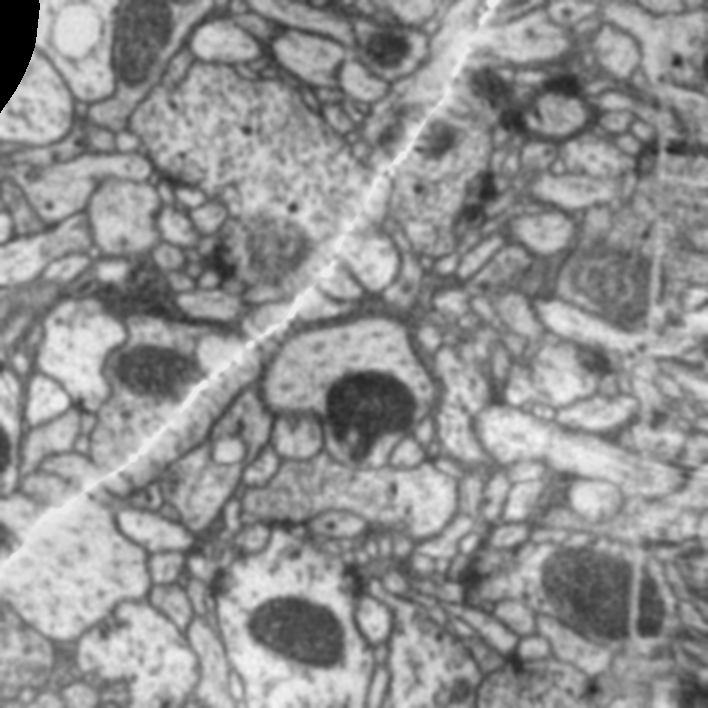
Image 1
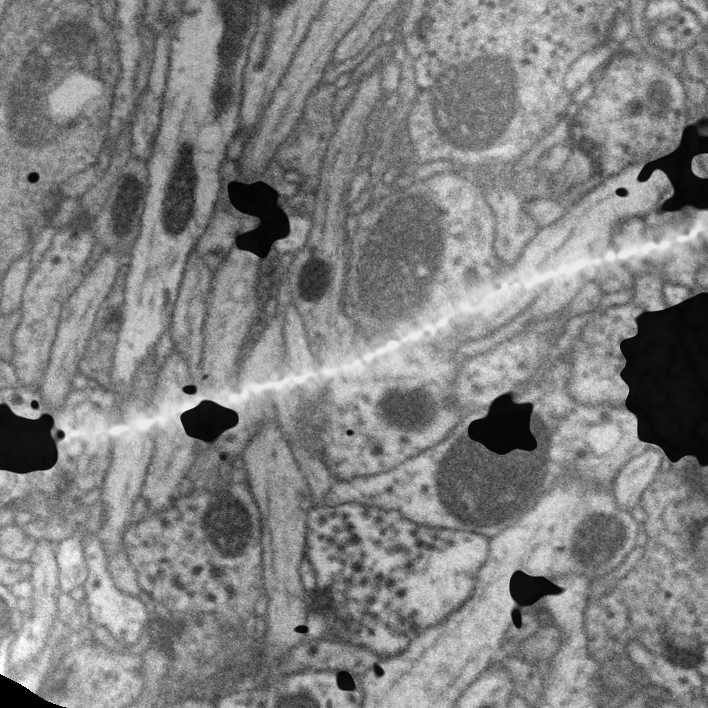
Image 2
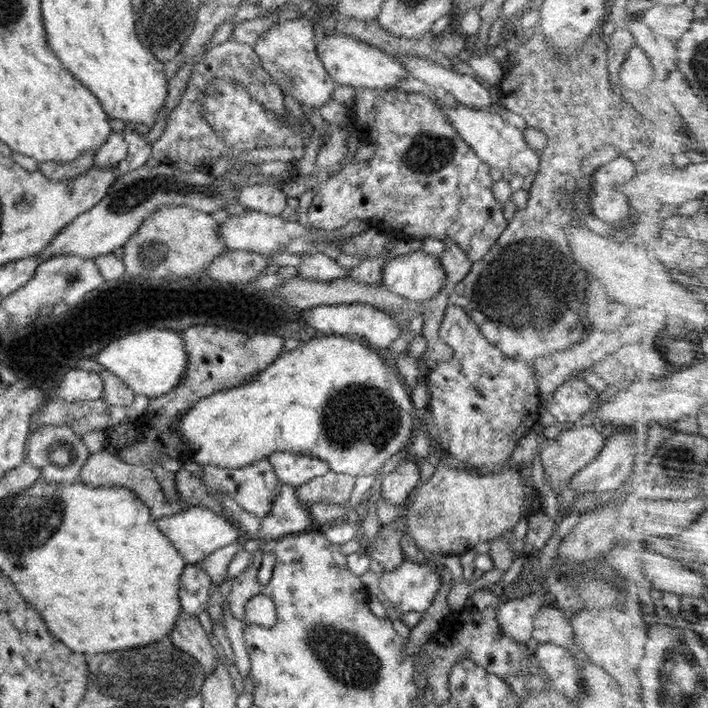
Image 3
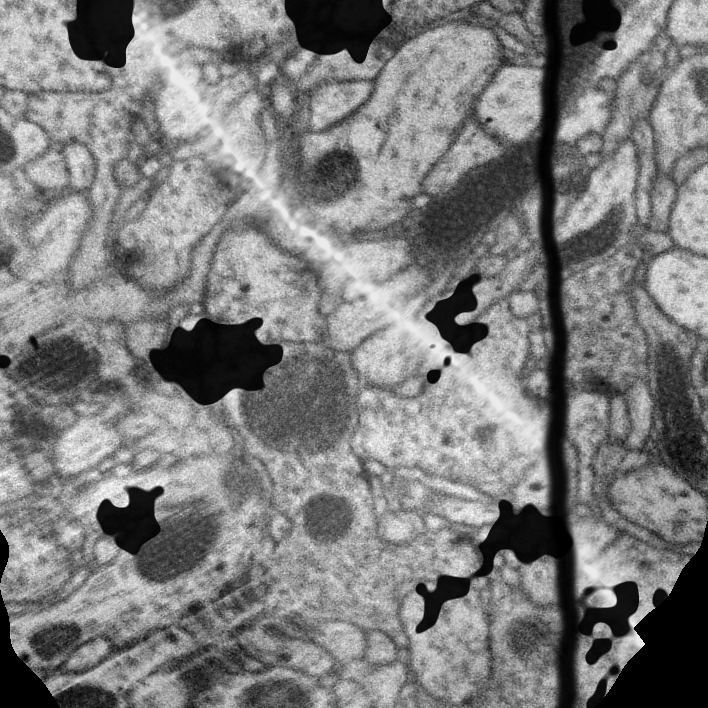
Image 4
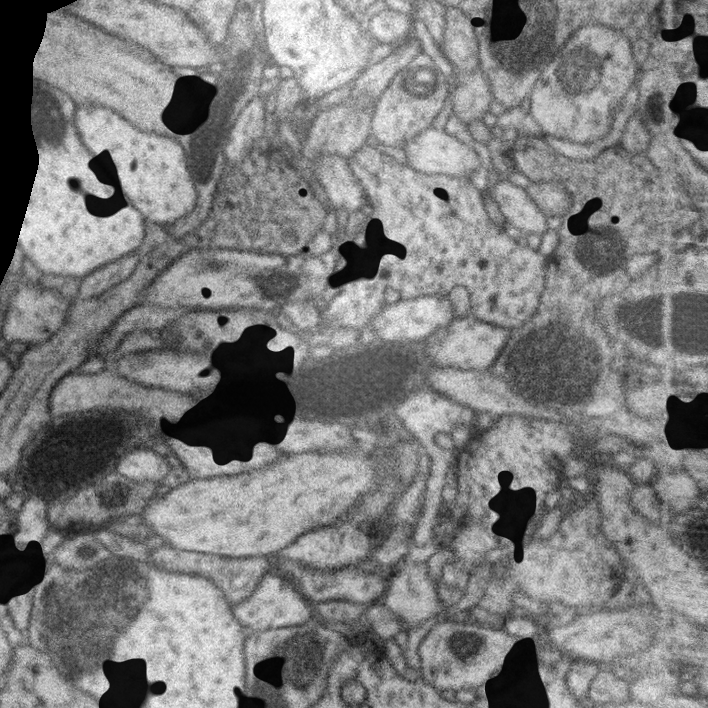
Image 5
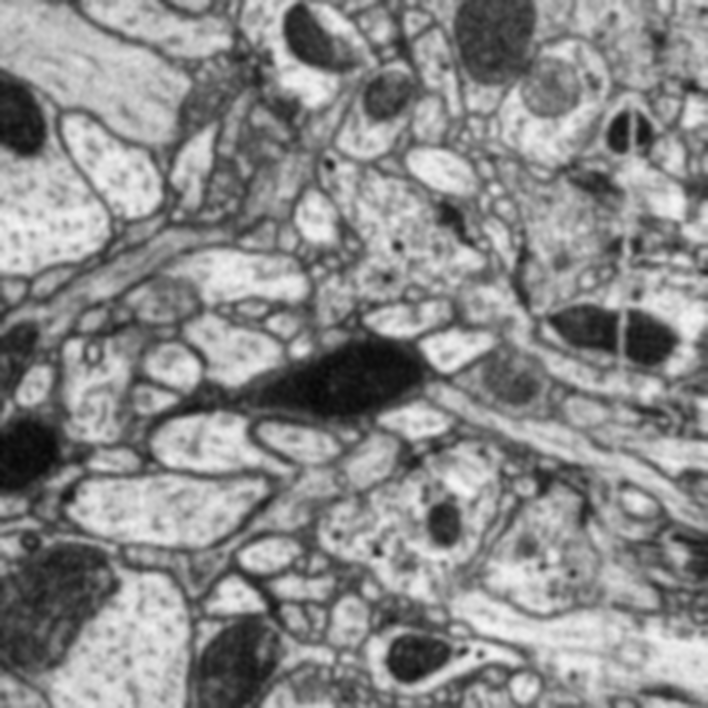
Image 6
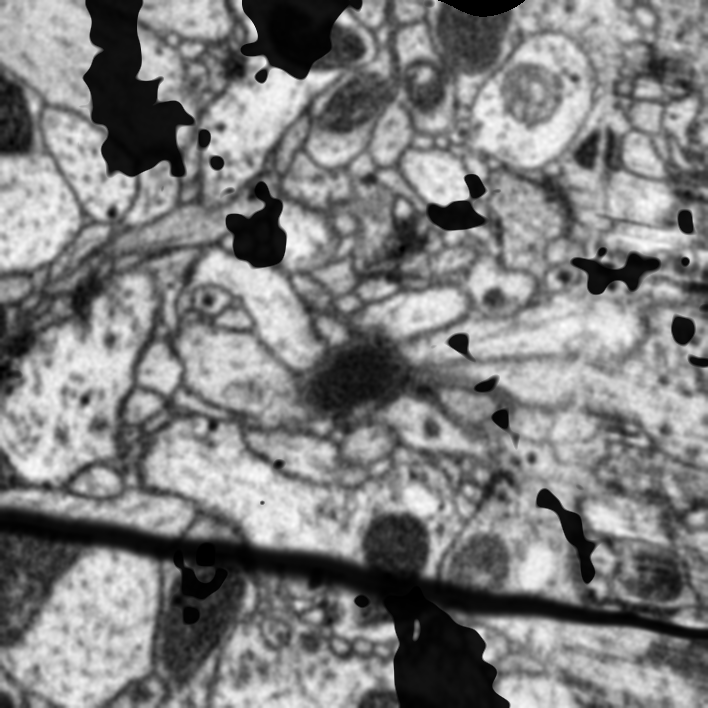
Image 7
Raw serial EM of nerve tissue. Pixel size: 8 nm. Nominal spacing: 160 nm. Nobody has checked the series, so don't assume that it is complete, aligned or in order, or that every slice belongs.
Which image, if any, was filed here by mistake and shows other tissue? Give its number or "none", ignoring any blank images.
2

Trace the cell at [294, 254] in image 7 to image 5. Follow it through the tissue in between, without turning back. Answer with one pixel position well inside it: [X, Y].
[344, 190]

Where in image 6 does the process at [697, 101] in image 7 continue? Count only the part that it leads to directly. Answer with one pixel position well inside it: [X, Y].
[700, 112]

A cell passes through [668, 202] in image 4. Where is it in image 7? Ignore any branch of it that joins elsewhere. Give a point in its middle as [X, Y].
[7, 290]

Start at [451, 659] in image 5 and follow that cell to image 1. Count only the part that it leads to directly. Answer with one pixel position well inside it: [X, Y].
[375, 621]

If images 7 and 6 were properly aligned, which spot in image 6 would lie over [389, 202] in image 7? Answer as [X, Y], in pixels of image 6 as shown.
[421, 206]

